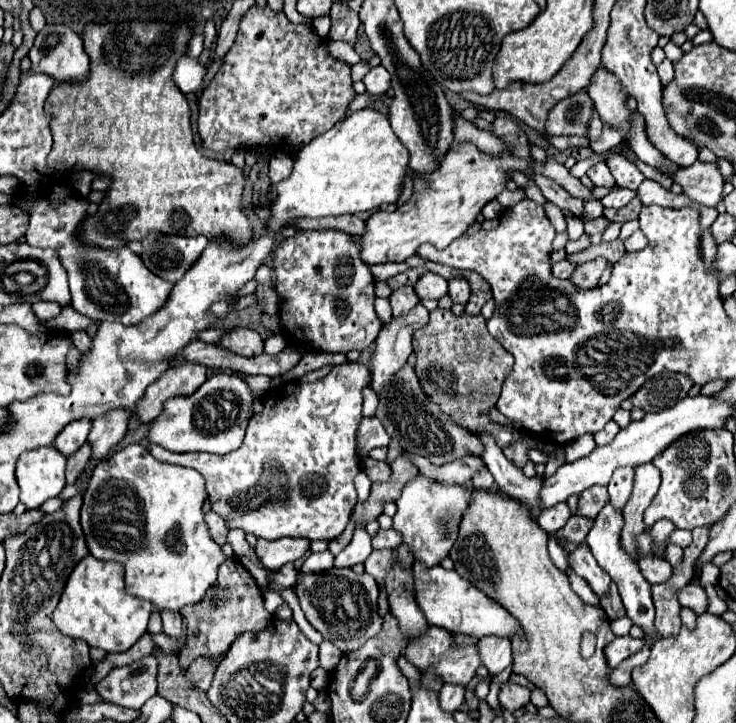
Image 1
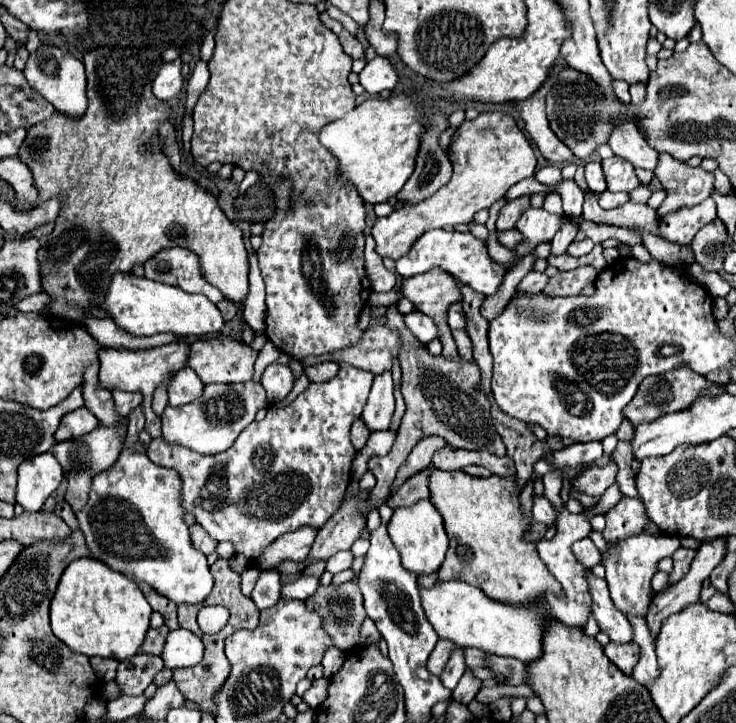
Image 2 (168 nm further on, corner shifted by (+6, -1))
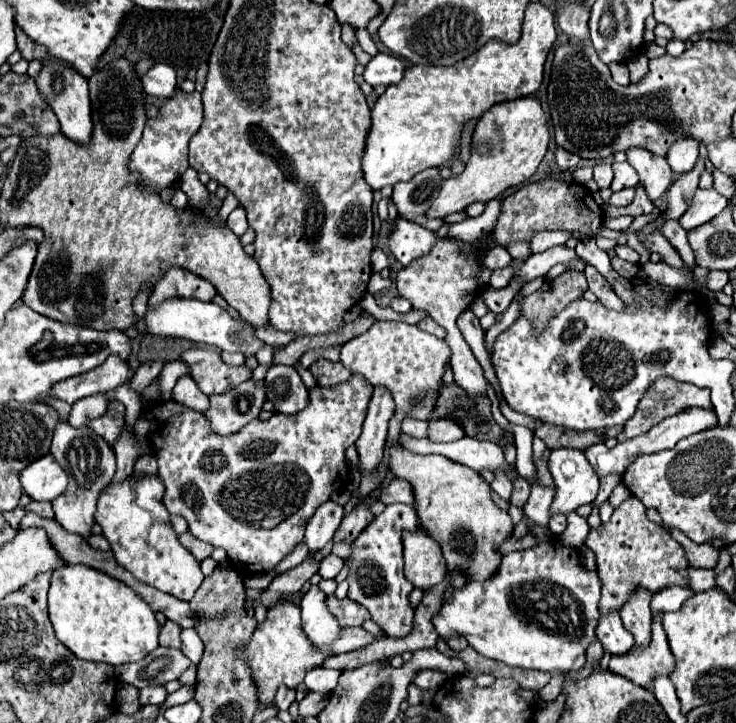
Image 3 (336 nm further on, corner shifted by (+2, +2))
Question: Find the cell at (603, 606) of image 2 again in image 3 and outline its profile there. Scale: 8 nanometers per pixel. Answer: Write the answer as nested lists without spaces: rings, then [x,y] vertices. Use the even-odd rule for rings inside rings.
[[[611,612],[611,616],[605,616],[599,620],[597,638],[603,644],[603,650],[613,656],[623,656],[633,648],[631,634],[623,628],[621,616],[615,612]]]

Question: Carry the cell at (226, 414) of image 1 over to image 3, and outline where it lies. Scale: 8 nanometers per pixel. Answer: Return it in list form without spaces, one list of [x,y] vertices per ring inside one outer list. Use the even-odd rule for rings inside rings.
[[[247,380],[231,392],[211,396],[211,406],[205,412],[205,418],[211,422],[211,428],[221,436],[229,436],[255,420],[261,412],[263,400],[263,380]]]

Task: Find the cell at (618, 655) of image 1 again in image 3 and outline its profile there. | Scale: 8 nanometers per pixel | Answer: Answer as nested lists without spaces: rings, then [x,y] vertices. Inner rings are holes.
[[[661,614],[653,622],[651,644],[643,648],[643,652],[633,648],[627,656],[611,656],[609,670],[641,688],[651,688],[655,676],[669,676],[675,670],[675,658],[661,628]]]

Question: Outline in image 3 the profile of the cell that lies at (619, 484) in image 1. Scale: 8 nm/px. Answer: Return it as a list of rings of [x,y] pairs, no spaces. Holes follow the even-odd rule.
[[[635,496],[621,502],[609,522],[601,524],[601,528],[593,528],[585,546],[589,546],[597,558],[597,574],[601,580],[601,616],[619,612],[637,588],[645,588],[655,594],[669,586],[689,586],[687,570],[691,564],[685,558],[683,546],[675,542],[667,530],[659,528],[645,516],[645,506],[639,504]]]

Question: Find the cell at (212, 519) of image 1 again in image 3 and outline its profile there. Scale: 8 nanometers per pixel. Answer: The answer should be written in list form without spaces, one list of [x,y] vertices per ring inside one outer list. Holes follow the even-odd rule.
[[[191,532],[181,534],[181,536],[179,536],[179,542],[181,542],[199,562],[201,562],[203,558],[207,558],[207,556],[213,552],[211,544],[203,544],[201,540],[195,540],[195,536],[191,536]]]

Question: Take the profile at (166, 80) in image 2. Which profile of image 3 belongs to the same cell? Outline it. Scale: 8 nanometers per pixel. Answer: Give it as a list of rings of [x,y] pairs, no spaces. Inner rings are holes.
[[[153,64],[141,76],[141,84],[143,84],[145,94],[159,96],[159,98],[167,98],[177,88],[175,70],[171,66],[167,66],[167,64]]]

